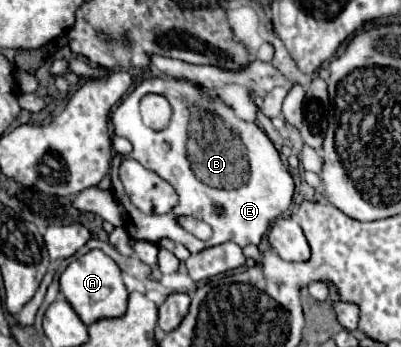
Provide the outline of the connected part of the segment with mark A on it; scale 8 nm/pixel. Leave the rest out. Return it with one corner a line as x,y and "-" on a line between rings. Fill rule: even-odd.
93,249
73,259
69,267
63,271
59,285
61,285
61,295
71,303
71,307
75,309
75,313
85,325
91,325
93,321
101,321
101,319
123,317
127,311
129,293
125,289
121,269
109,255
105,255
99,249

